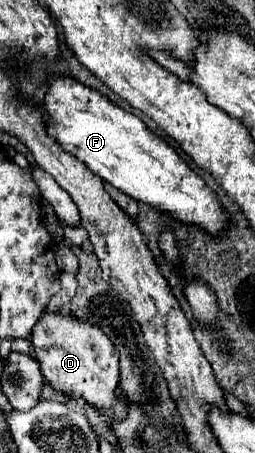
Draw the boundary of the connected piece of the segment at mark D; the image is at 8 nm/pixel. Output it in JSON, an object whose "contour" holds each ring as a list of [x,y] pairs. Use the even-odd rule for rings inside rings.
{"contour":[[[45,312],[43,318],[37,320],[31,332],[31,346],[35,346],[35,358],[41,364],[41,372],[49,386],[53,386],[57,392],[61,392],[67,398],[83,398],[87,404],[95,406],[105,418],[111,420],[125,420],[129,404],[123,400],[121,394],[117,394],[119,388],[119,352],[115,344],[107,338],[105,332],[101,332],[99,326],[89,324],[87,320],[75,318],[71,314],[61,312]]]}

